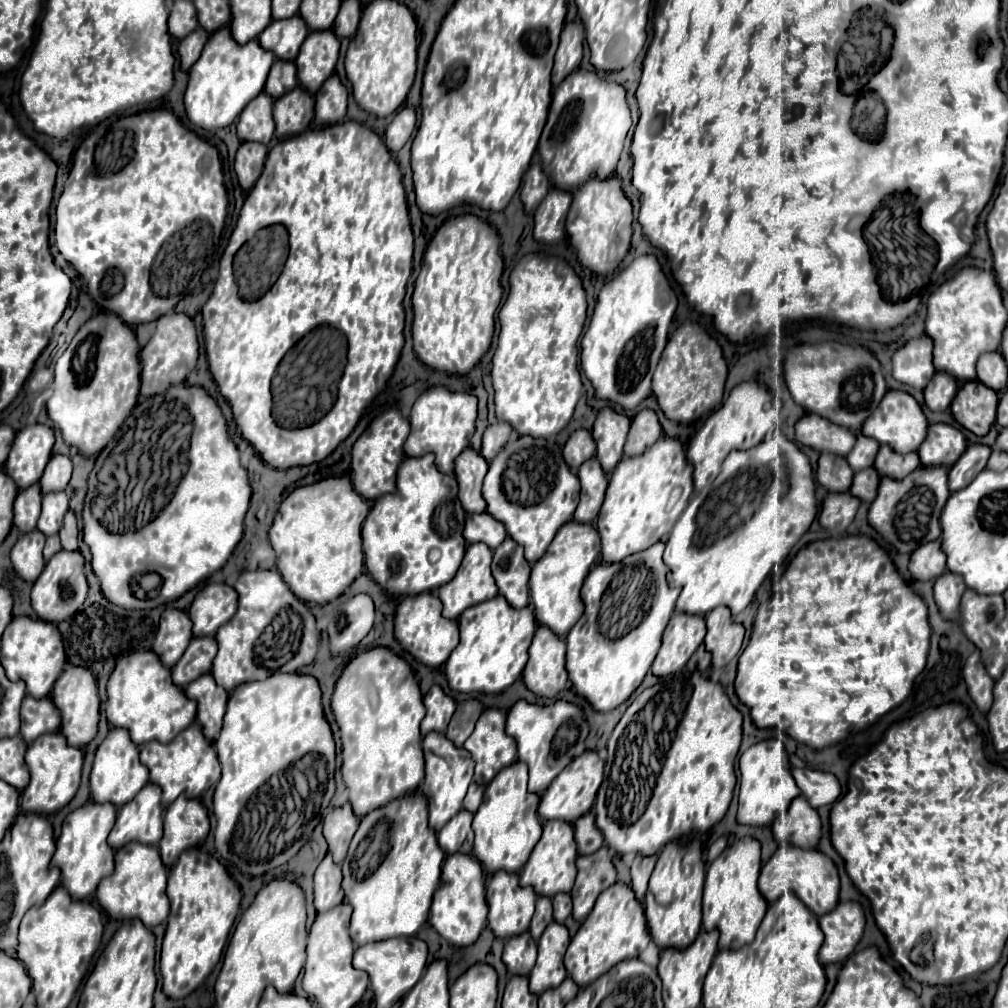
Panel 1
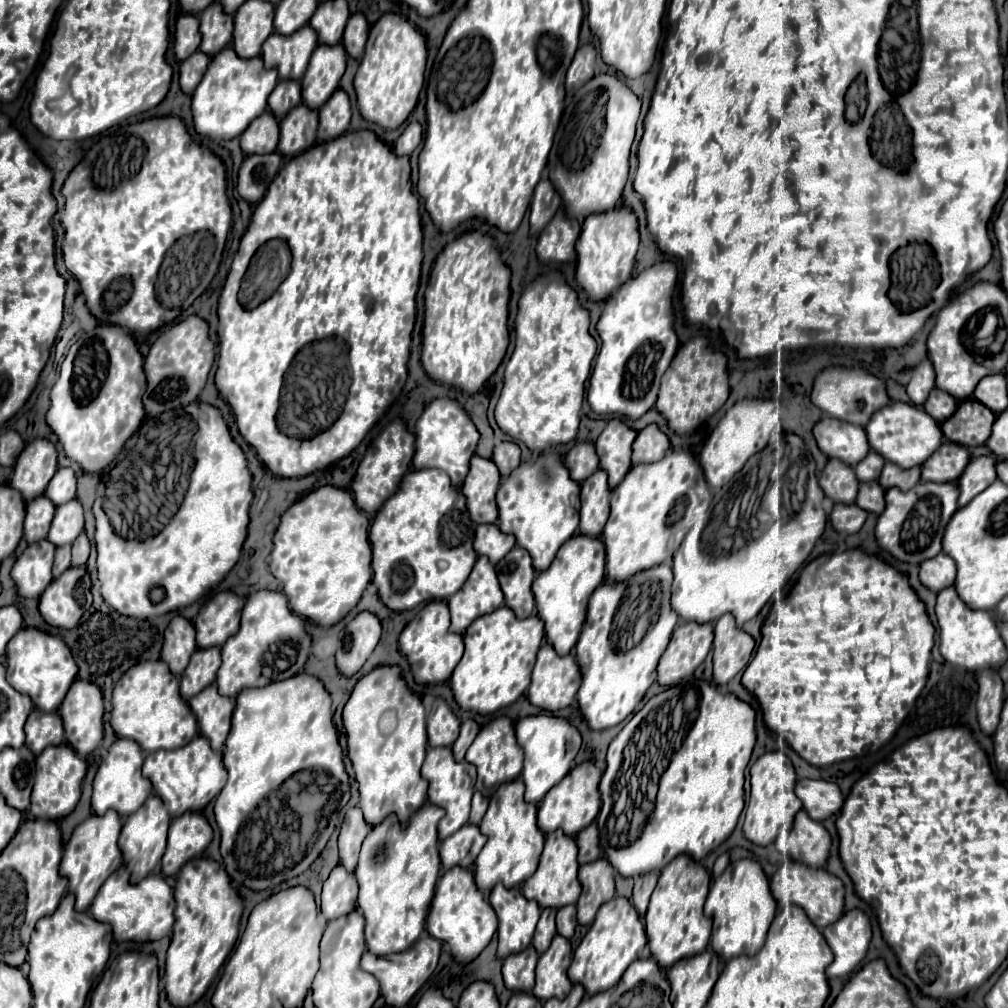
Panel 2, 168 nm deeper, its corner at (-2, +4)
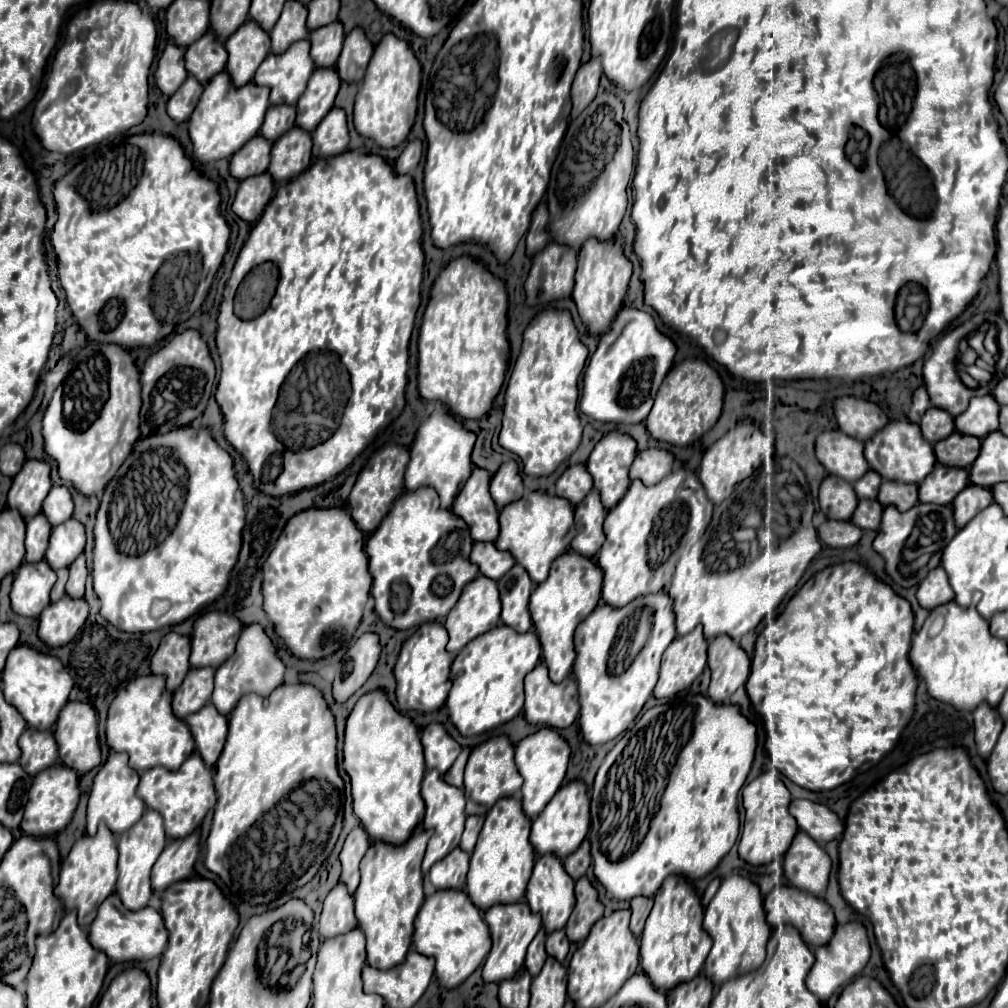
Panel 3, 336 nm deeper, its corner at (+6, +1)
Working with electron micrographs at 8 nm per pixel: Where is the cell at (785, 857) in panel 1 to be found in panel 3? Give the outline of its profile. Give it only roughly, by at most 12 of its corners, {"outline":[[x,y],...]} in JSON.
{"outline":[[794,886],[764,898],[770,926],[798,928],[810,946],[826,944],[836,920],[830,904]]}

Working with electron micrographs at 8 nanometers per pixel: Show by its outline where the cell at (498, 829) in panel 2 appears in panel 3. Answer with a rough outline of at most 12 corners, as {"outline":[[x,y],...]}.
{"outline":[[520,798],[486,814],[466,894],[522,900],[536,860]]}

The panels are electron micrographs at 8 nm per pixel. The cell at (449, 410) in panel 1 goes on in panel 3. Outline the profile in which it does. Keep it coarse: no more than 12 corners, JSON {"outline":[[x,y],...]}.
{"outline":[[430,414],[410,446],[406,490],[432,484],[444,508],[472,472],[476,434]]}

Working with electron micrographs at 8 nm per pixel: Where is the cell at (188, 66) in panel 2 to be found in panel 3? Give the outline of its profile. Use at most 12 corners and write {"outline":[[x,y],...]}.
{"outline":[[192,76],[168,98],[168,116],[184,122],[204,86]]}

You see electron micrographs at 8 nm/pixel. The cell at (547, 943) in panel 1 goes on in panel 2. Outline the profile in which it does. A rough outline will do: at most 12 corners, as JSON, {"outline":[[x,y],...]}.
{"outline":[[556,935],[540,955],[534,995],[564,999],[572,981],[568,939]]}

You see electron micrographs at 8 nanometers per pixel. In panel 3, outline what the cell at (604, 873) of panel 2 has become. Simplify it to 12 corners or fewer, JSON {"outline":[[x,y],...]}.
{"outline":[[586,876],[576,880],[576,906],[566,924],[572,942],[588,936],[604,906]]}

